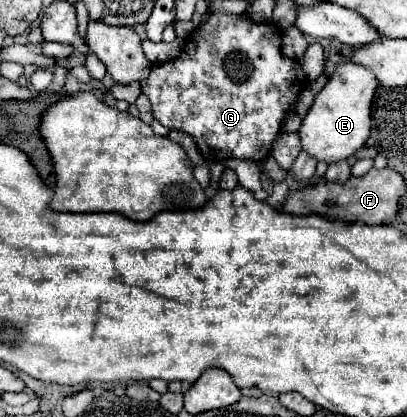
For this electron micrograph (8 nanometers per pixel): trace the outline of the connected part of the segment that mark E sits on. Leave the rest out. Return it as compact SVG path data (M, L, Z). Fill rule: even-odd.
M345 62L331 76L327 86L315 96L303 124L299 128L301 148L309 158L317 162L341 162L349 160L371 134L371 100L377 88L375 74L359 64Z

